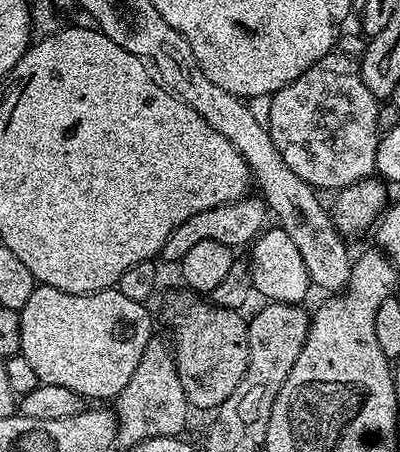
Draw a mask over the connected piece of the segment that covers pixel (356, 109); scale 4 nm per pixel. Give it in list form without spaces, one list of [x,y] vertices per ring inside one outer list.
[[[339,52],[323,56],[293,81],[275,93],[269,102],[266,126],[281,158],[292,172],[317,189],[339,190],[375,173],[376,148],[380,131],[377,126],[379,99],[364,84],[361,65]]]

